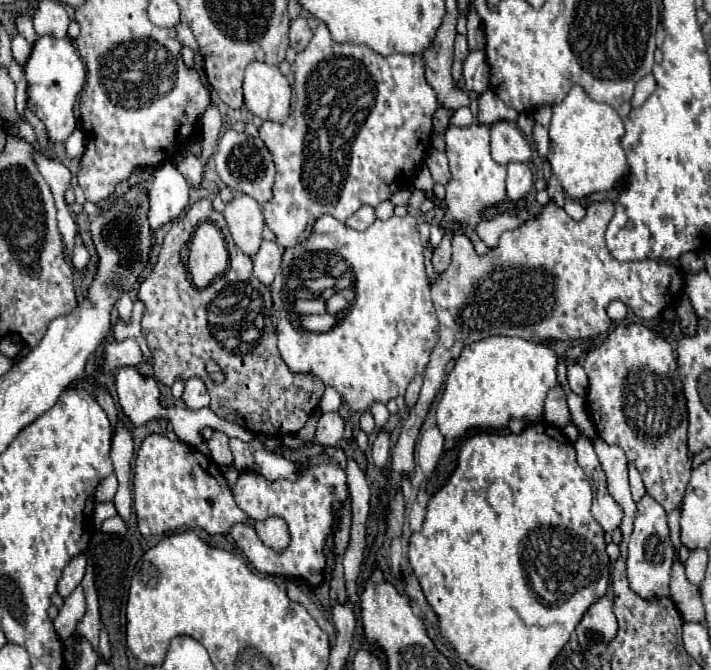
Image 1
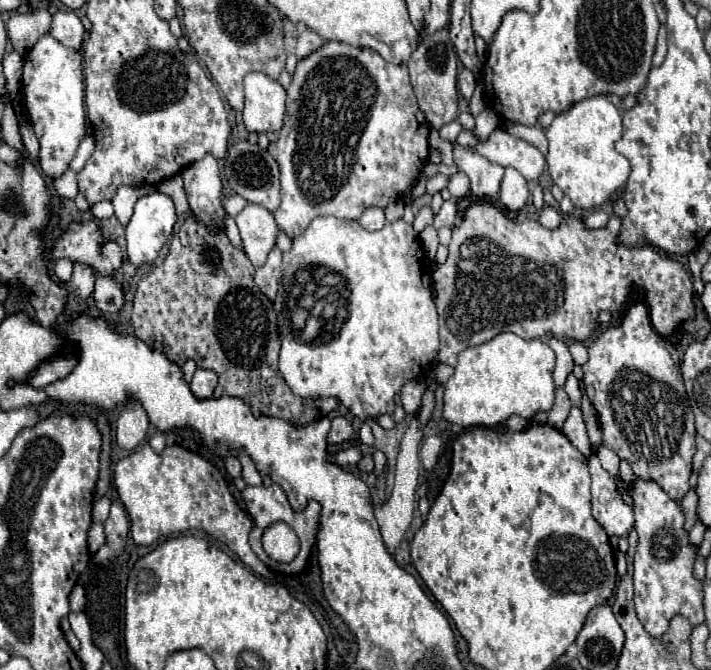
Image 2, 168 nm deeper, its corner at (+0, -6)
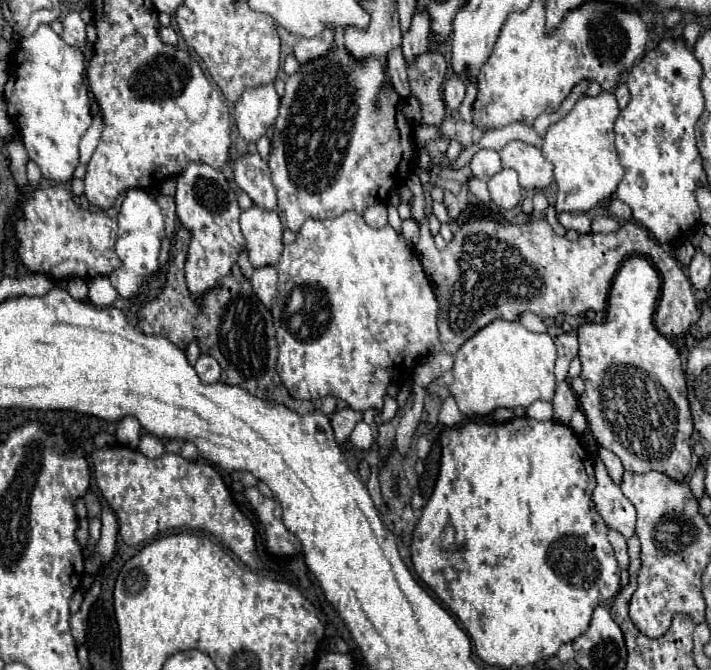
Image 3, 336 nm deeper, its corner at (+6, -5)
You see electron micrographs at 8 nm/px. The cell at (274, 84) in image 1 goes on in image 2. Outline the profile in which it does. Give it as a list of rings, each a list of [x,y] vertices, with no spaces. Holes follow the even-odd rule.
[[[265,72],[245,76],[245,110],[243,124],[249,132],[277,132],[285,118],[285,88]]]

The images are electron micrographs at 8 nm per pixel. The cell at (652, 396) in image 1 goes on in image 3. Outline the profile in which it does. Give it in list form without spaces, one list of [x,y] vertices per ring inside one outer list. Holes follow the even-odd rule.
[[[631,255],[625,259],[611,285],[607,319],[601,325],[583,321],[577,329],[579,360],[582,365],[580,377],[585,381],[585,393],[579,397],[579,401],[597,443],[615,453],[627,471],[647,473],[655,469],[671,475],[673,479],[685,479],[693,455],[693,419],[691,413],[687,413],[687,389],[681,357],[653,323],[659,293],[661,277],[653,263],[641,255]]]

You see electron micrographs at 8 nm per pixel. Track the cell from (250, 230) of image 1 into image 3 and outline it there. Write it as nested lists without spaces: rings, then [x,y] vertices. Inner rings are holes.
[[[253,205],[241,213],[241,231],[253,267],[277,265],[283,251],[283,223],[277,211],[263,211]]]

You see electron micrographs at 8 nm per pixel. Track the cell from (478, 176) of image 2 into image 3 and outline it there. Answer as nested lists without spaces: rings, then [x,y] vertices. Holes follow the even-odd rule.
[[[479,149],[471,159],[473,177],[481,181],[491,179],[491,175],[495,175],[495,171],[499,169],[501,169],[501,159],[499,159],[499,153],[493,149]]]

